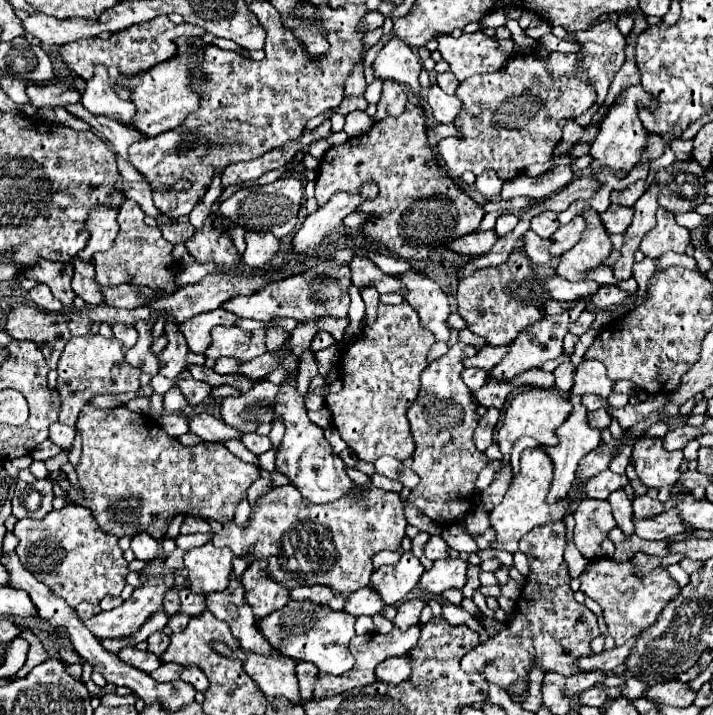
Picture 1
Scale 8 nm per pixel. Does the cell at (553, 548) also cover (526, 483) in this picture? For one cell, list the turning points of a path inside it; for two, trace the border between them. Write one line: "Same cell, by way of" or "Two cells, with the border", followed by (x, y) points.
Two cells, with the border (519, 550), (519, 543), (523, 535), (526, 535), (529, 531), (532, 531), (535, 527), (540, 527), (549, 523), (556, 523), (557, 521), (563, 520)

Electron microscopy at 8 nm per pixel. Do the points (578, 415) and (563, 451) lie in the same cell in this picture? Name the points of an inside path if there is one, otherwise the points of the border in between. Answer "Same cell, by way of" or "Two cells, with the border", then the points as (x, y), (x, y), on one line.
Same cell, by way of (576, 435)

